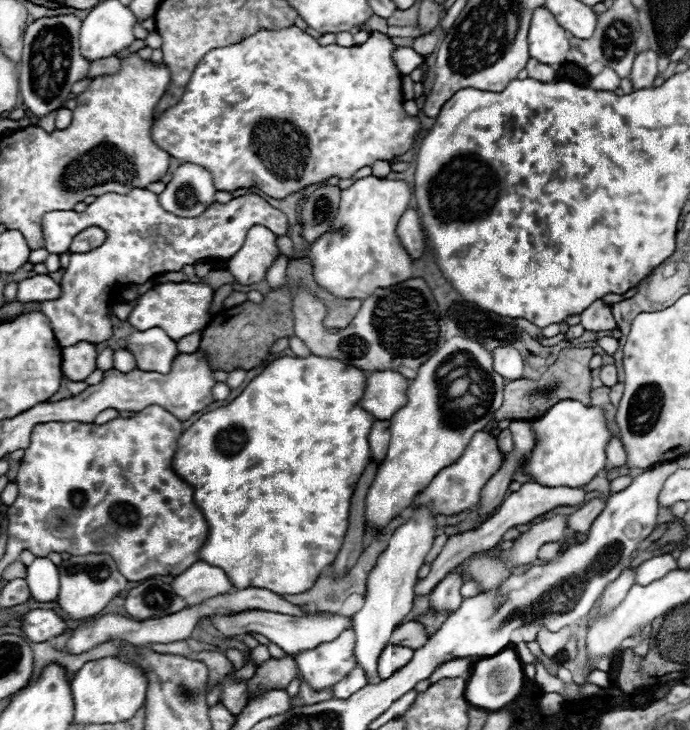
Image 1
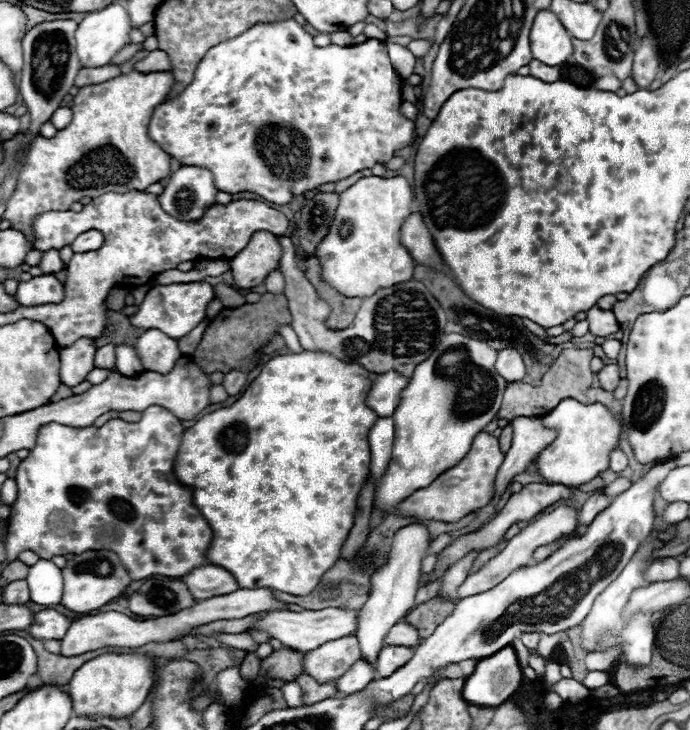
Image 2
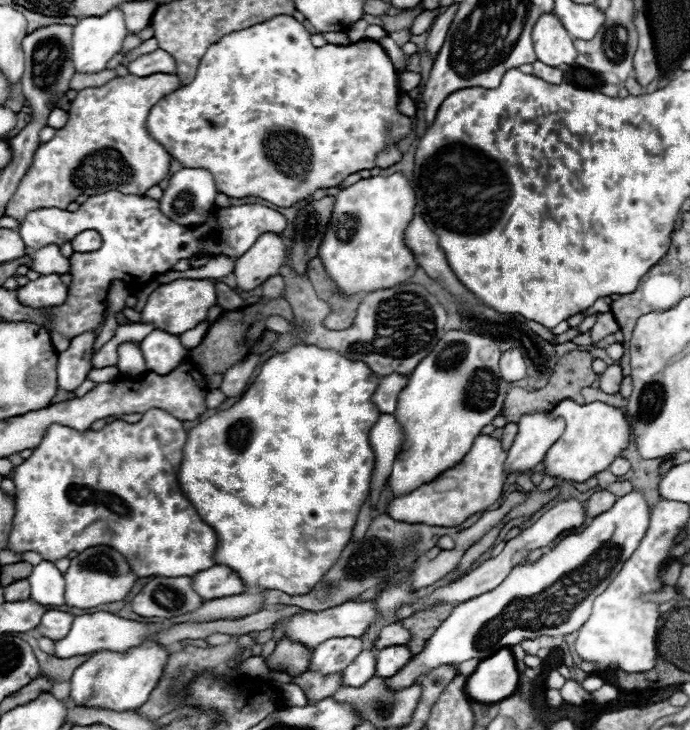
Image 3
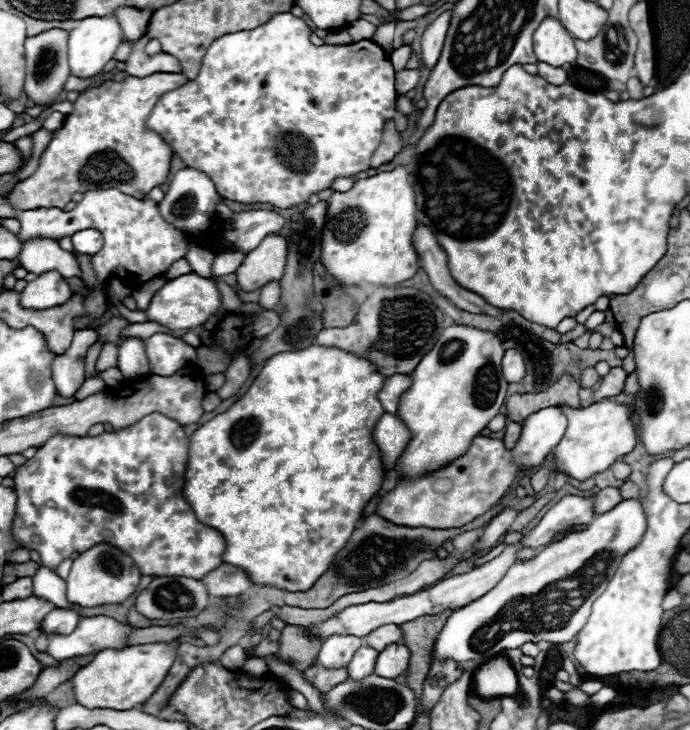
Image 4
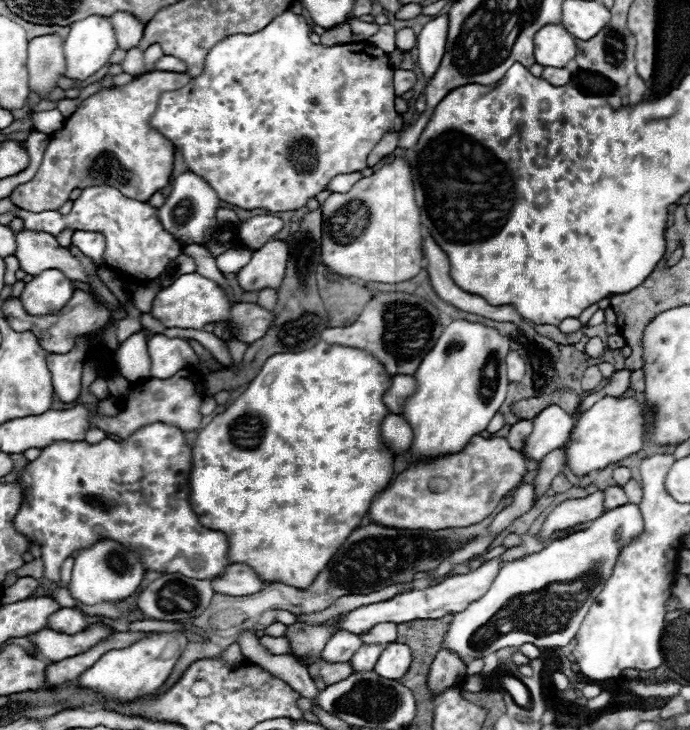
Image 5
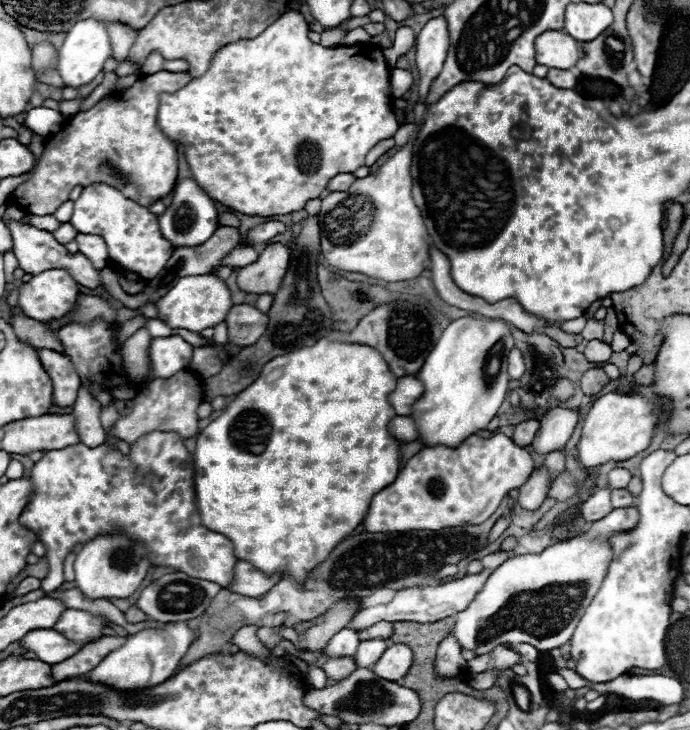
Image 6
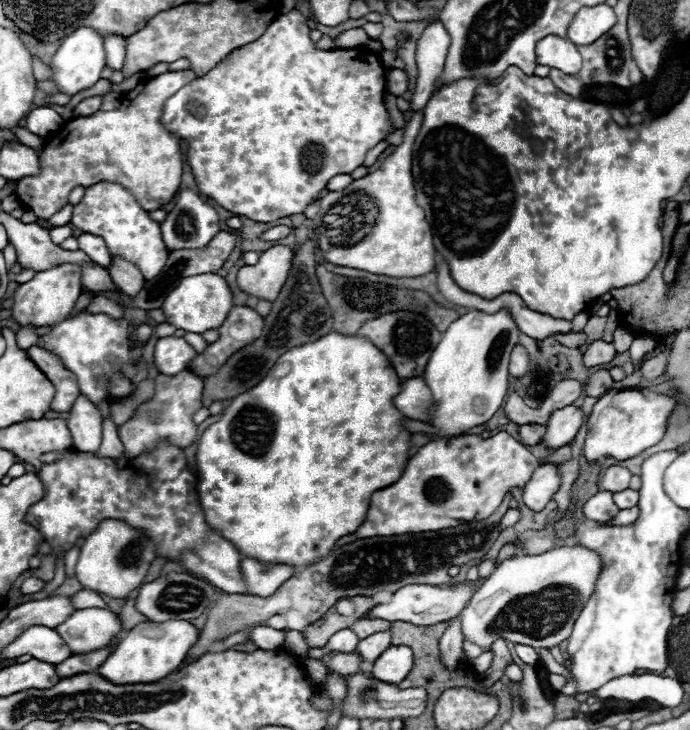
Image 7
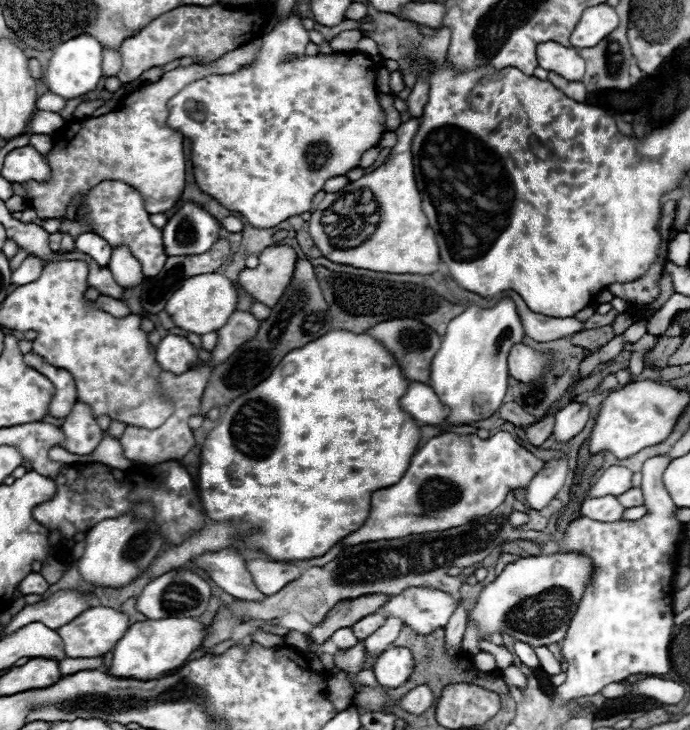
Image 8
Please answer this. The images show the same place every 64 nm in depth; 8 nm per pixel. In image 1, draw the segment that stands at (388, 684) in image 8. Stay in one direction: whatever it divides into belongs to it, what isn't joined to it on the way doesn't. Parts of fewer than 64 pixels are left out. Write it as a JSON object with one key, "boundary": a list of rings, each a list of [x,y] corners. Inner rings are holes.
{"boundary":[[[388,644],[386,650],[382,650],[380,658],[378,658],[378,676],[382,680],[390,678],[398,668],[406,666],[410,660],[412,660],[414,652],[406,646],[392,646]]]}

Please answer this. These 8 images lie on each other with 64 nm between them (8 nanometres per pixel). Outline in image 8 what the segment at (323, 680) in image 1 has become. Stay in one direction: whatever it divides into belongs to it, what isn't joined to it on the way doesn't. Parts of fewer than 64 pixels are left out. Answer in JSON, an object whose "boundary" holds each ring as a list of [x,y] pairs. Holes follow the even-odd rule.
{"boundary":[[[338,628],[334,634],[332,634],[332,640],[334,644],[340,648],[340,650],[346,650],[350,646],[354,646],[358,642],[358,638],[354,636],[352,628]]]}

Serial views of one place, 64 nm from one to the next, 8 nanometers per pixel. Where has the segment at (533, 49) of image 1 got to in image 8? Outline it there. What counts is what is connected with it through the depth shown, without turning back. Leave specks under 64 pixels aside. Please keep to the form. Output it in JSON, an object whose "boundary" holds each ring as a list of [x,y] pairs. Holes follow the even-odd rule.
{"boundary":[[[546,42],[536,48],[536,56],[540,68],[556,72],[568,82],[580,82],[584,78],[586,64],[576,48],[564,48],[556,42]]]}

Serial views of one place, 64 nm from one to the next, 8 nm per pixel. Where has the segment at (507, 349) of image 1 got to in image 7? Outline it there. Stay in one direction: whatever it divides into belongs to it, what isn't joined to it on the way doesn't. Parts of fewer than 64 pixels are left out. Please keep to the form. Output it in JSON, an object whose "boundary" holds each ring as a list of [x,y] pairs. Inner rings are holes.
{"boundary":[[[516,344],[512,354],[510,354],[510,374],[514,378],[522,378],[530,372],[530,354],[526,352],[524,346]]]}

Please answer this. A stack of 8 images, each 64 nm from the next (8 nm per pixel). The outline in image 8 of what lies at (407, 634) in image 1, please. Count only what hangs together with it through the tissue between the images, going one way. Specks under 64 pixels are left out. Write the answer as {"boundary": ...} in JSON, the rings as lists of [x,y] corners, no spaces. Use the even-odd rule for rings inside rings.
{"boundary":[[[370,614],[370,616],[366,616],[366,618],[362,618],[362,620],[358,620],[354,626],[352,626],[352,630],[354,630],[354,634],[356,634],[356,638],[358,640],[364,640],[364,638],[368,638],[374,630],[378,630],[382,624],[384,624],[384,616],[382,614]]]}

